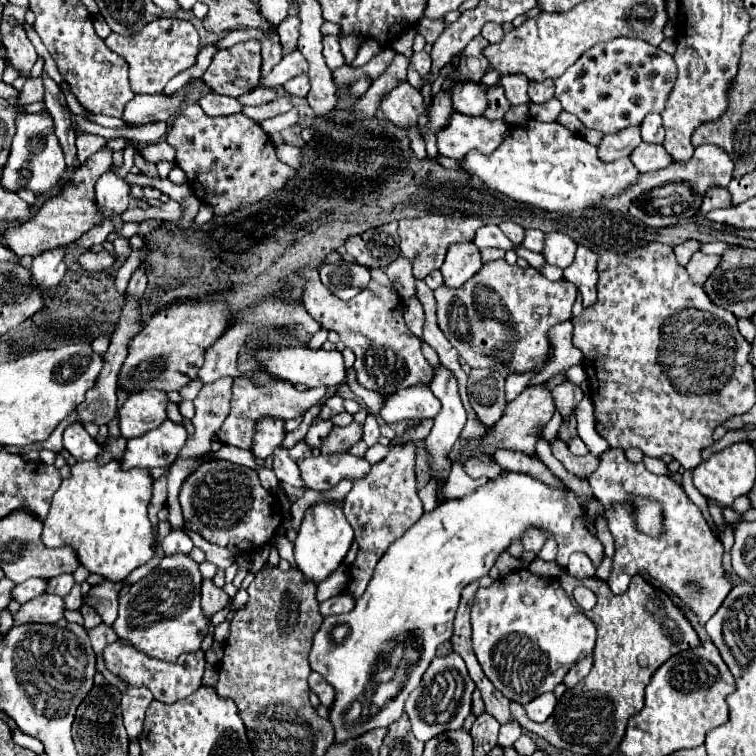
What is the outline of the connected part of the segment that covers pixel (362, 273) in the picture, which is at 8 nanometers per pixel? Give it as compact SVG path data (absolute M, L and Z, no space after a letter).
M333 262L321 266L321 282L341 300L349 300L371 280L371 270L357 262Z

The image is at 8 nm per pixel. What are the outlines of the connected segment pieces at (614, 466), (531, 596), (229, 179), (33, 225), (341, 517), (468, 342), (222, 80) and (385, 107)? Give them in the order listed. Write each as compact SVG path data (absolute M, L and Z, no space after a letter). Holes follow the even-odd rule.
M613 448L603 454L601 464L589 476L589 482L595 498L599 498L605 506L605 518L609 520L607 524L615 538L613 574L607 580L611 590L615 594L623 594L635 574L647 574L679 596L697 614L699 622L705 624L713 612L717 612L733 584L725 578L725 570L721 566L724 554L721 540L711 532L705 516L689 500L683 486L669 476L651 474L645 464L629 462L625 450L621 448ZM633 496L653 498L663 504L665 530L661 538L653 540L633 528L633 512L629 512L633 510Z
M525 568L499 578L489 588L477 590L471 608L471 626L473 626L473 650L485 676L509 700L515 700L523 706L535 700L539 694L551 692L557 684L561 684L563 676L571 670L573 664L593 654L597 640L595 624L583 614L583 610L579 610L571 602L571 598L561 588L561 582L555 578L539 578Z
M197 104L187 106L175 118L173 128L167 132L167 142L175 146L175 162L185 172L194 195L207 202L209 206L213 206L215 214L229 214L241 206L253 204L263 196L267 196L269 192L283 188L287 180L295 174L291 166L283 164L275 156L275 146L271 144L263 128L251 118L243 116L241 112L221 118L209 118L205 116L201 106ZM237 158L239 162L233 162ZM237 168L239 168L239 186L235 184Z
M103 146L99 152L95 152L93 156L89 156L89 160L79 166L71 178L71 182L63 188L63 192L55 198L51 198L33 218L29 218L27 222L23 222L21 226L9 228L5 232L3 244L7 248L11 248L17 256L37 256L45 250L53 250L53 248L63 248L67 244L71 244L73 240L77 240L81 234L89 232L93 226L101 224L105 220L105 216L101 216L101 208L95 200L95 182L97 178L107 172L113 164L113 150L109 150L107 146Z
M319 500L305 510L305 518L301 522L297 540L295 540L295 560L305 578L319 584L327 578L345 558L349 546L353 542L353 528L347 524L343 506L335 500Z
M503 258L485 262L481 270L463 284L463 288L445 288L445 284L439 286L435 290L435 300L439 326L445 332L447 340L457 348L459 356L471 368L489 368L501 372L501 376L509 376L529 372L535 366L539 366L539 362L547 356L549 350L549 330L555 324L571 320L575 294L577 288L571 282L551 282L539 270L531 266L521 268L517 264L507 264L507 260Z
M247 40L231 48L219 50L213 56L211 66L203 74L203 82L217 94L241 96L259 86L261 70L261 42ZM225 66L229 70L225 70Z
M403 80L393 90L383 94L381 110L393 124L407 128L409 124L417 122L417 116L425 110L425 104L421 92Z

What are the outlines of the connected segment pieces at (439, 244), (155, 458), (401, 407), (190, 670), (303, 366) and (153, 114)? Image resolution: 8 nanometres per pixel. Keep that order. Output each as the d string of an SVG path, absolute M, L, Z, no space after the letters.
M423 216L423 218L403 218L399 220L399 238L401 238L401 254L407 258L415 258L413 274L415 278L425 278L433 270L441 268L447 246L453 242L473 240L479 226L483 226L481 218L461 218L461 216Z
M167 418L157 428L127 442L127 450L121 458L123 468L165 468L177 458L185 440L185 426Z
M411 386L401 392L395 392L393 396L383 396L379 416L383 418L383 422L393 424L409 418L435 418L439 410L441 402L437 400L437 396L433 396L429 386Z
M117 640L117 642L109 644L103 652L103 660L105 660L105 666L109 666L109 670L117 678L127 682L129 686L149 688L153 692L155 700L167 702L167 704L173 704L181 698L187 698L189 694L193 694L201 686L203 668L205 668L205 652L203 650L181 654L175 664L165 664L165 660L157 660L157 658L145 656L145 652L137 652L135 648L131 648L131 644L127 644L127 640Z
M265 346L259 354L259 362L267 366L267 370L283 380L289 380L293 384L305 384L305 386L339 386L345 382L347 368L343 362L343 356L339 350L311 350L311 348L271 348Z
M187 84L179 88L175 94L153 94L153 96L135 96L127 106L125 106L125 120L133 126L149 124L149 122L159 122L159 120L169 120L181 110L181 104L185 100L185 94L189 94L195 86Z

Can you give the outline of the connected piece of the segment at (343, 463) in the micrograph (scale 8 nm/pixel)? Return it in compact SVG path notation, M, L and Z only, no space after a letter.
M349 452L329 454L329 456L319 454L319 456L303 458L297 462L297 466L301 470L301 480L305 482L305 486L319 492L333 488L343 478L349 478L349 480L361 478L371 468L369 462L357 456L351 456Z

